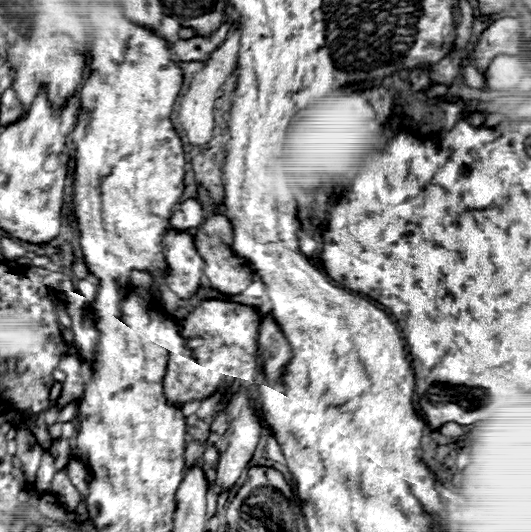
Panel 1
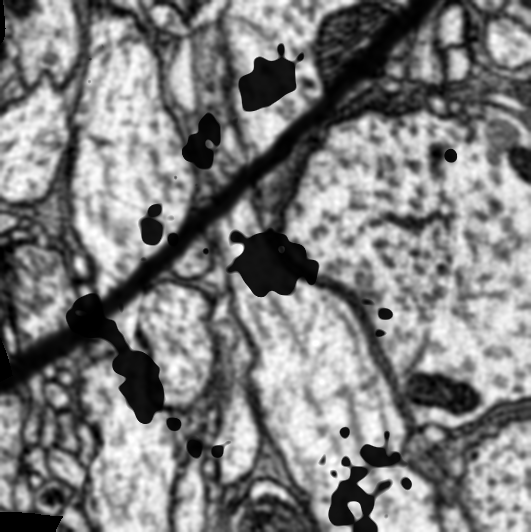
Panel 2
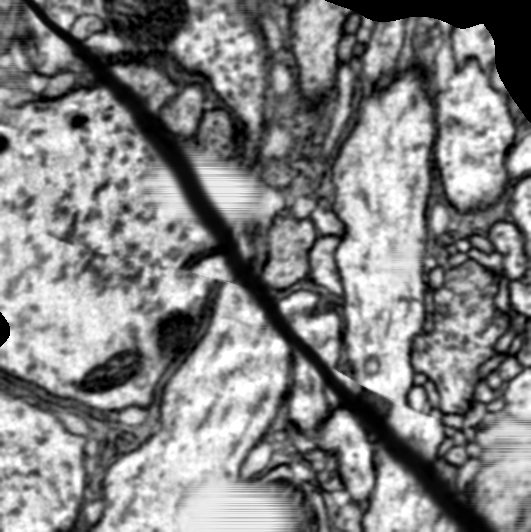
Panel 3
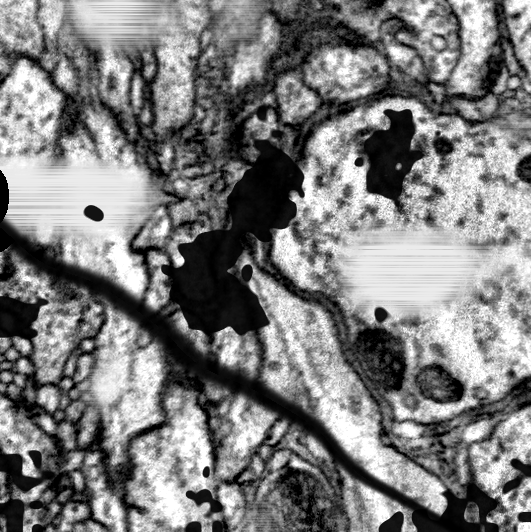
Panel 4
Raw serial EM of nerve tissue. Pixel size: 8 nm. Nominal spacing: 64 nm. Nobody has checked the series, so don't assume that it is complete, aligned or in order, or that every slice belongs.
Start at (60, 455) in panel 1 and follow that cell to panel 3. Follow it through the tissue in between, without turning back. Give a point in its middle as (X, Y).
(457, 455)

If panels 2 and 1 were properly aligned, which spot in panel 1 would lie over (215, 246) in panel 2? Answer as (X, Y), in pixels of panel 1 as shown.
(253, 263)

